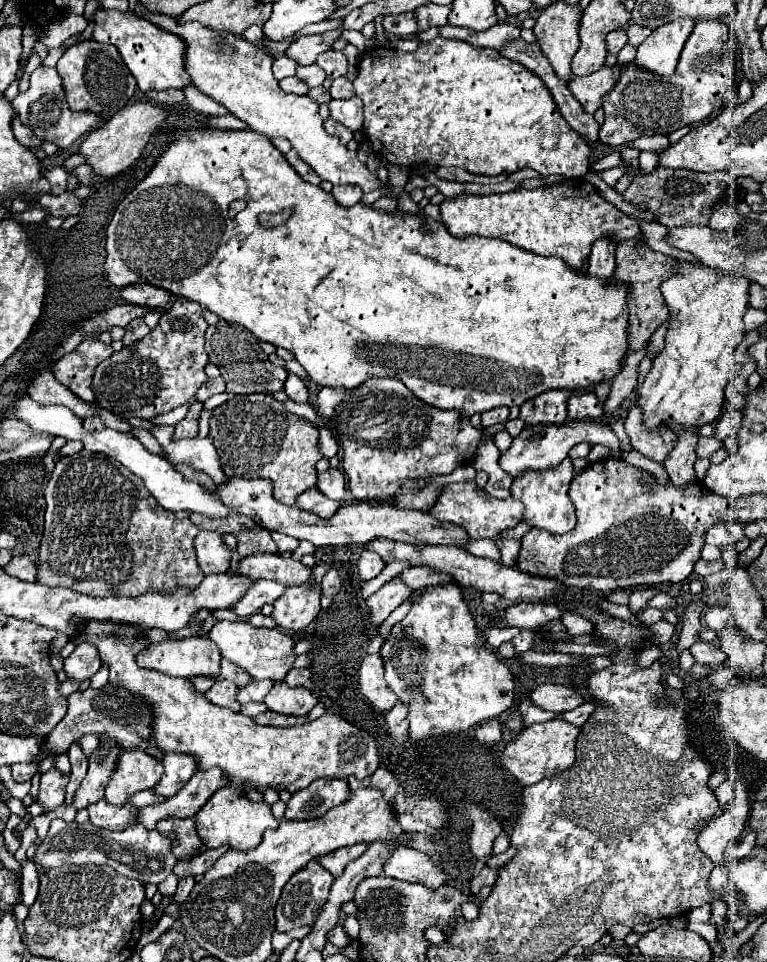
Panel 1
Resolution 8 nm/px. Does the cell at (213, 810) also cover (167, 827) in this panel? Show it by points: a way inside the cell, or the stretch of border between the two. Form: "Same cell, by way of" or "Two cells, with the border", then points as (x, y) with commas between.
Two cells, with the border (194, 818), (195, 828), (197, 829), (197, 834), (199, 835), (199, 838), (201, 839), (203, 846)

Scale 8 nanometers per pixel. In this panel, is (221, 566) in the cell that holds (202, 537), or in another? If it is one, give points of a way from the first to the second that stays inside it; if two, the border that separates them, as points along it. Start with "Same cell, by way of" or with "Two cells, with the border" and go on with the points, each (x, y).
Same cell, by way of (211, 540)

